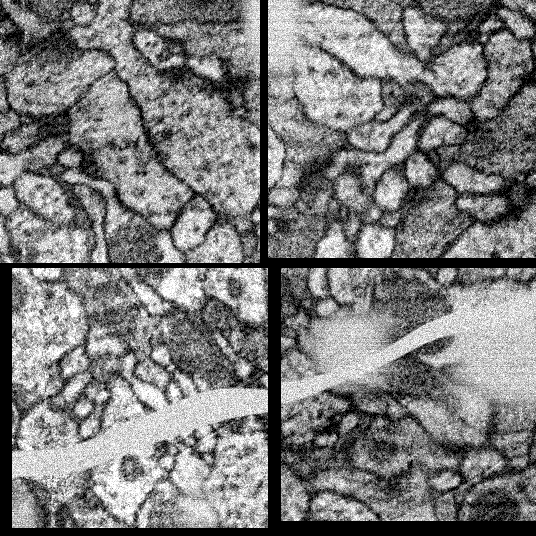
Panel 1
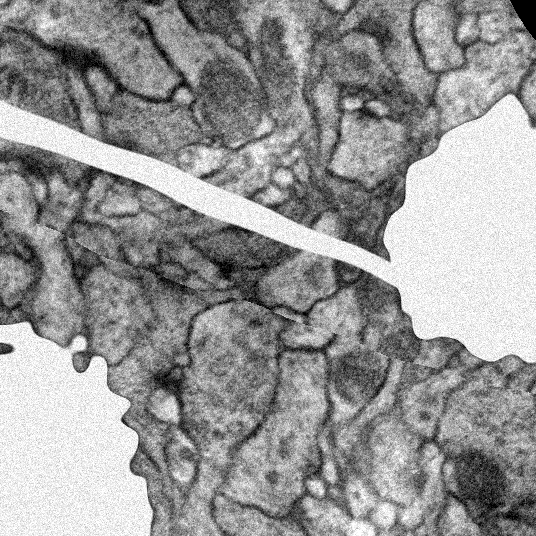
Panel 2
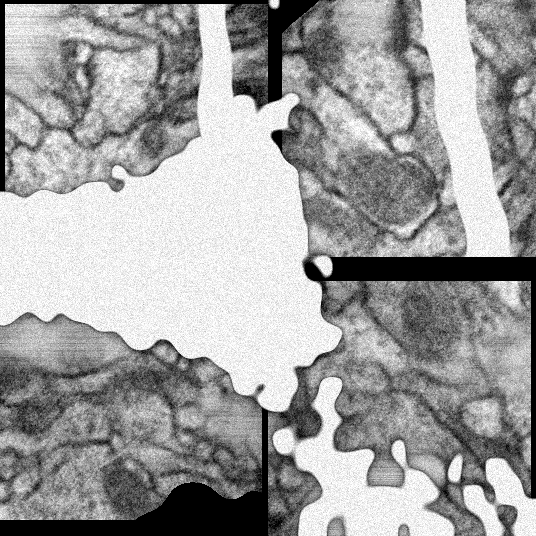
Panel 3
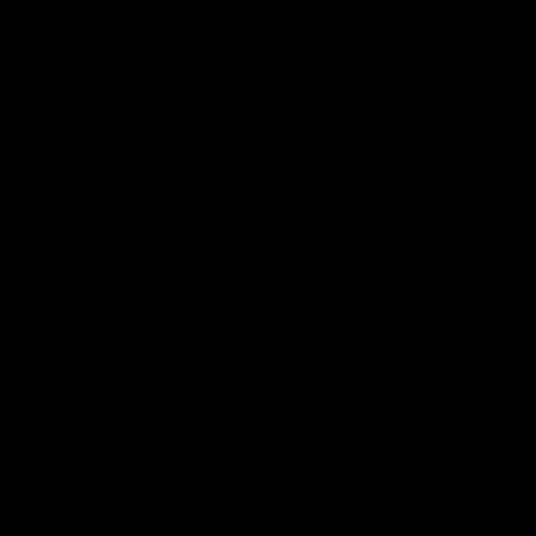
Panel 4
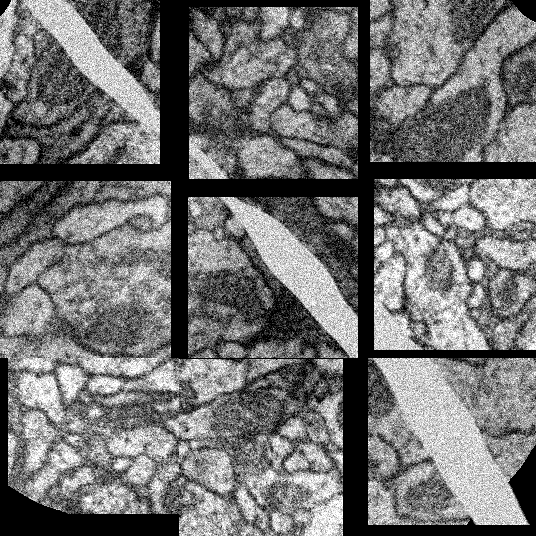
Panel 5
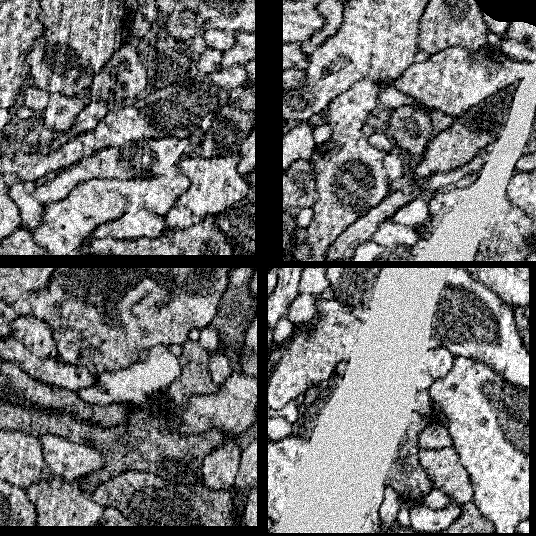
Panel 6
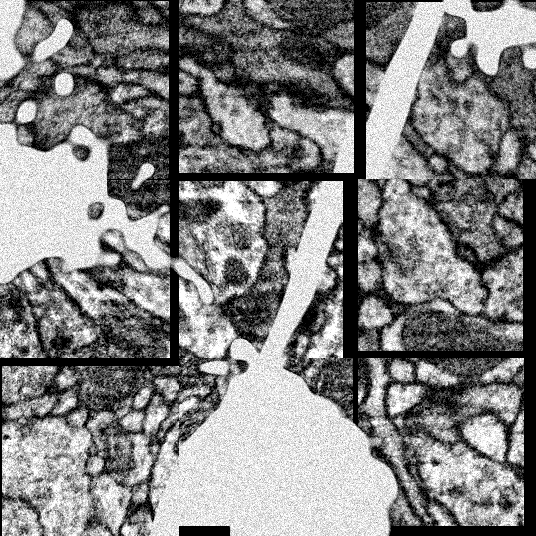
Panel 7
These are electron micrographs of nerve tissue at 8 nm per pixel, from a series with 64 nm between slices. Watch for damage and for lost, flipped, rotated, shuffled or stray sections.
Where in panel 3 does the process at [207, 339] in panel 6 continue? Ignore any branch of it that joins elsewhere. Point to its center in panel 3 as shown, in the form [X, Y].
[289, 475]

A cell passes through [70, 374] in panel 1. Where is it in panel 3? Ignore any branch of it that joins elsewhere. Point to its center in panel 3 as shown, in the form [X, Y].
[49, 459]

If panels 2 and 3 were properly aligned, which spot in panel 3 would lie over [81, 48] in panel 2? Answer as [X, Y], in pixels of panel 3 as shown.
[386, 33]

